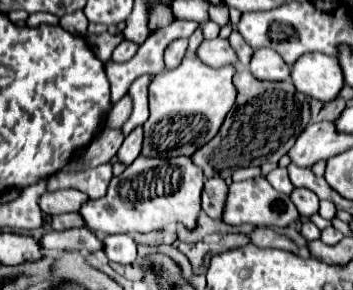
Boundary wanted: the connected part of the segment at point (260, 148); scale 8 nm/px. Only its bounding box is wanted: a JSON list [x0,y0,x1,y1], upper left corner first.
[191,70,309,180]

